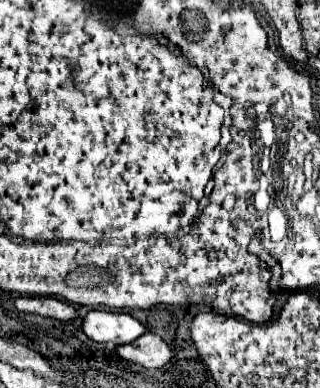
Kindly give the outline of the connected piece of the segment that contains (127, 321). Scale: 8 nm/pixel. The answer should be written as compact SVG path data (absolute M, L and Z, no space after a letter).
M90 311L84 319L84 333L98 343L124 345L146 333L146 327L128 313Z

